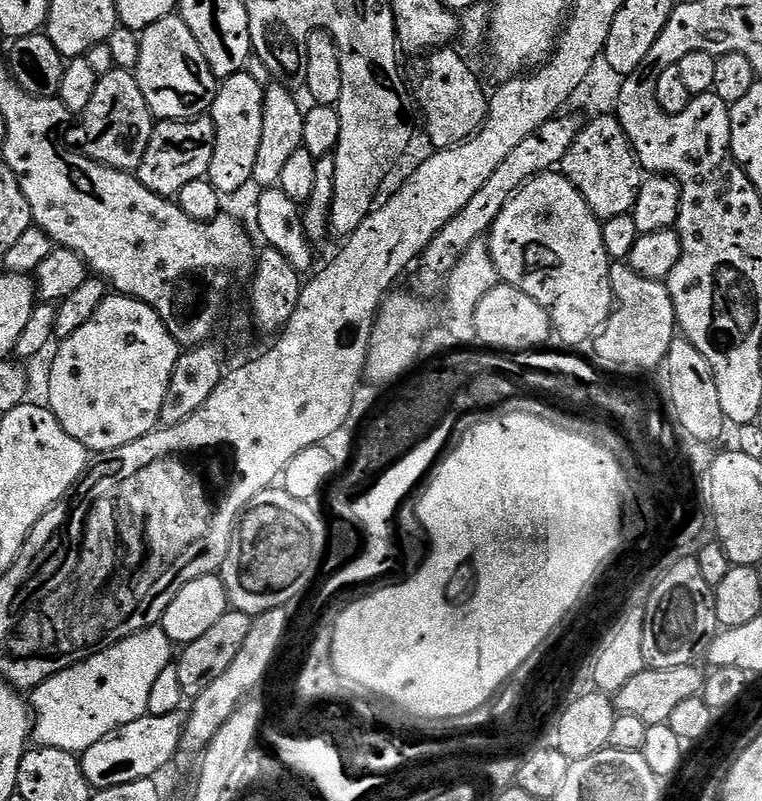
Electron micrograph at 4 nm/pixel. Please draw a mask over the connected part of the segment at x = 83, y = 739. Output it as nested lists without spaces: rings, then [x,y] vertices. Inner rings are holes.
[[[159,626],[147,628],[46,678],[46,682],[42,682],[30,692],[30,712],[34,717],[30,733],[31,743],[42,748],[81,754],[112,731],[147,716],[150,690],[153,688],[158,674],[162,674],[162,670],[166,670],[166,666],[173,663],[174,652],[172,656],[172,651],[174,651],[172,639],[164,633],[163,628]]]

